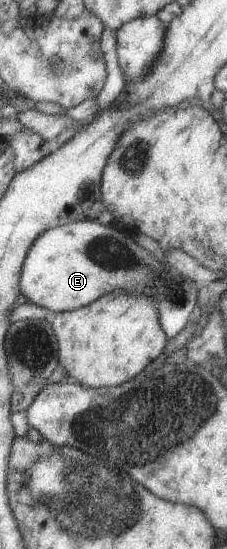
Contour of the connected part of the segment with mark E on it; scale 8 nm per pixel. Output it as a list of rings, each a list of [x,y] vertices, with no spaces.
[[[92,220],[75,221],[42,232],[29,247],[19,273],[24,301],[54,313],[80,309],[115,289],[149,295],[158,308],[158,321],[167,339],[189,321],[199,290],[173,267],[161,266],[128,235]]]

